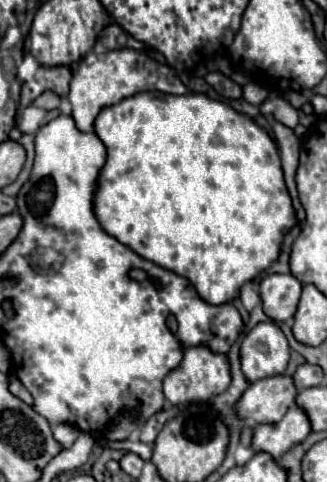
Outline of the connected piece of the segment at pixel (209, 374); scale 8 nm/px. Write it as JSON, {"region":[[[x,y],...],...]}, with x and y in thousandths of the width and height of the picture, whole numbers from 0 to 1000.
{"region":[[[578,720],[566,728],[554,757],[505,782],[498,815],[505,815],[505,828],[523,832],[529,840],[547,840],[547,836],[572,840],[590,832],[633,832],[651,820],[682,815],[700,803],[700,795],[706,795],[706,761],[700,761],[694,737],[664,737],[639,728],[639,720]]]}

